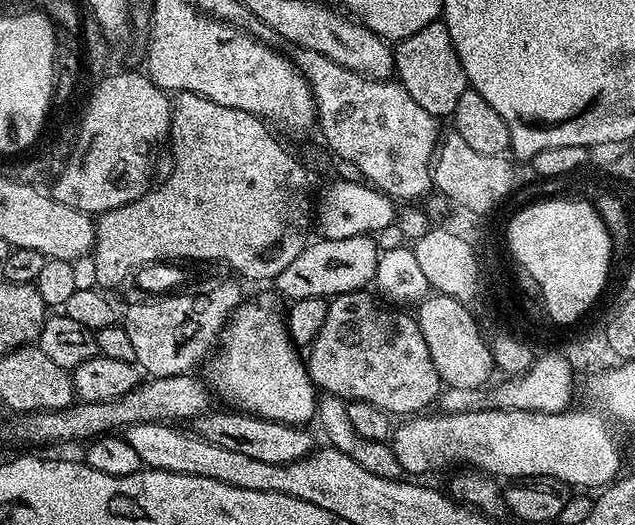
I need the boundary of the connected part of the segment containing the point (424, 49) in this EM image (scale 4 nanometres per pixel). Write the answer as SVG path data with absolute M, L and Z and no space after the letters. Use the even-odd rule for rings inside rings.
M441 21L425 25L409 37L398 40L394 48L395 71L398 82L425 109L425 113L436 117L454 116L457 103L469 90L465 77L465 69L457 57L457 49L453 49L453 37L449 37L449 29Z

